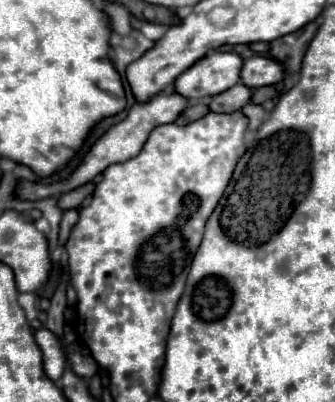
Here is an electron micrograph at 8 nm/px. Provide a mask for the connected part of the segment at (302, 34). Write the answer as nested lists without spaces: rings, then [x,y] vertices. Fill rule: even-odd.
[[[312,21],[312,23],[304,25],[302,29],[298,29],[296,33],[274,39],[270,43],[270,57],[274,57],[278,63],[282,63],[288,73],[300,71],[304,51],[308,49],[308,43],[314,39],[316,31],[318,31],[318,23]]]

